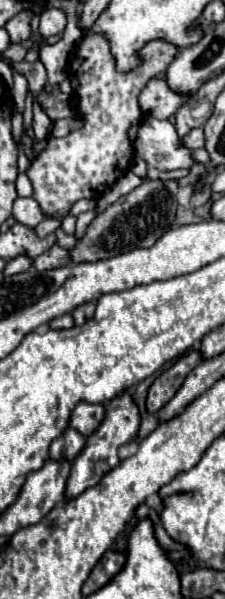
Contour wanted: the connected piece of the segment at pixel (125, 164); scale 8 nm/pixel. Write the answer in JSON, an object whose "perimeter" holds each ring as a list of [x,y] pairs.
{"perimeter":[[[88,33],[76,47],[72,59],[70,59],[70,75],[76,77],[80,81],[80,87],[76,91],[78,97],[78,115],[86,119],[82,129],[72,131],[70,135],[66,135],[64,139],[50,139],[46,149],[32,161],[30,169],[28,169],[28,177],[34,185],[34,199],[40,203],[42,211],[46,213],[46,217],[66,217],[66,211],[70,209],[72,203],[80,201],[80,199],[98,199],[110,185],[114,185],[122,175],[126,175],[132,167],[132,143],[128,139],[128,127],[132,123],[138,123],[142,119],[140,107],[138,107],[138,95],[144,89],[144,85],[152,79],[152,77],[160,77],[164,79],[168,65],[174,61],[178,49],[172,43],[166,41],[150,41],[146,43],[146,47],[142,49],[142,65],[136,71],[128,71],[128,73],[118,73],[114,67],[114,57],[110,53],[110,45],[102,35],[94,35]]]}

